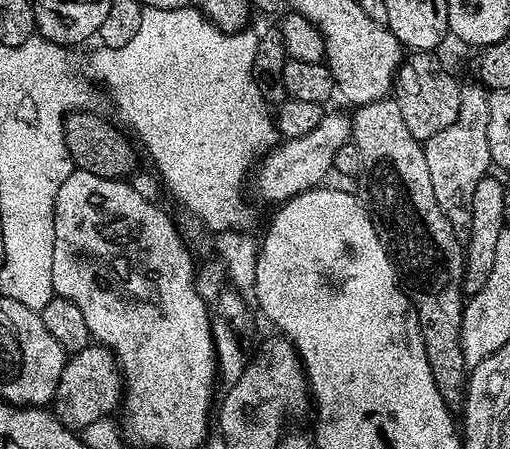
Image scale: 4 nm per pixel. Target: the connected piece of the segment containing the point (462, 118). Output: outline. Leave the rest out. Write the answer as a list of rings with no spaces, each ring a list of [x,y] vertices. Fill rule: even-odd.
[[[460,84],[461,111],[457,111],[457,119],[445,127],[445,131],[437,131],[427,141],[422,142],[425,151],[425,163],[429,163],[429,179],[433,179],[433,193],[437,195],[437,201],[443,214],[450,219],[456,227],[470,226],[473,215],[473,194],[477,183],[481,183],[483,177],[488,176],[492,168],[491,156],[489,155],[489,93],[482,84]]]

